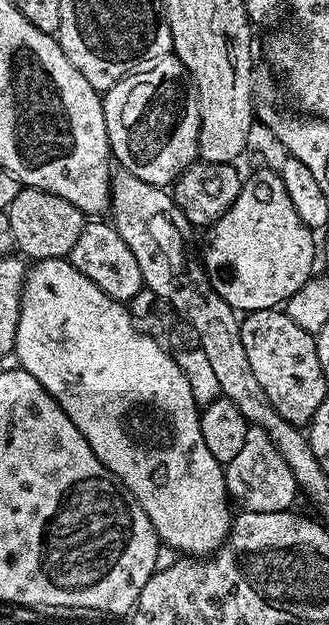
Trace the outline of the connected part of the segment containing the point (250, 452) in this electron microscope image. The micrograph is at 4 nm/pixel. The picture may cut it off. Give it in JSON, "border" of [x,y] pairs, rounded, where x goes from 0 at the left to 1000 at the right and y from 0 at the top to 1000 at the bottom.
{"border":[[[760,683],[754,694],[742,694],[729,726],[684,744],[681,754],[690,789],[720,805],[726,800],[751,819],[866,819],[897,811],[894,798],[912,794],[900,765],[888,765],[888,752],[875,752],[875,739],[863,739],[851,720],[839,720],[827,701],[815,701],[796,685]]]}

